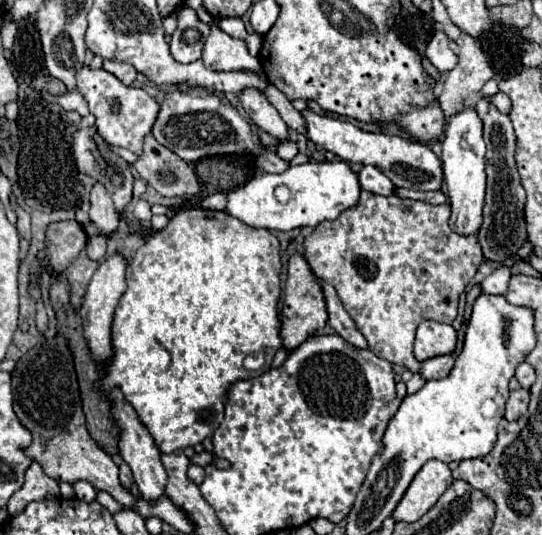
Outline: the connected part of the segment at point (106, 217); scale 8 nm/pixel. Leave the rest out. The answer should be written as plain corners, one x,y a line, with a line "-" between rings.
94,183
90,191
90,221
104,235
112,235
120,225
120,215
116,215
114,203
102,183

